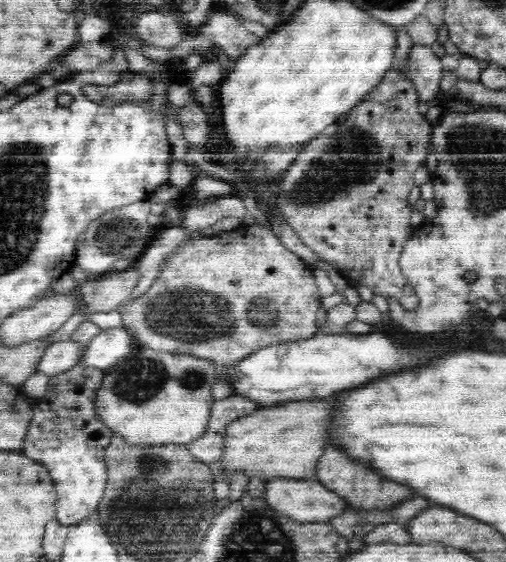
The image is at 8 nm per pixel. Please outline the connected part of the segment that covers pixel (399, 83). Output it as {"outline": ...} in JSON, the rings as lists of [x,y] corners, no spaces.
{"outline":[[[394,65],[390,68],[389,72],[384,75],[382,81],[371,90],[356,106],[352,107],[352,110],[347,112],[347,117],[344,122],[338,124],[338,130],[332,135],[322,135],[319,139],[313,139],[310,143],[306,144],[306,148],[302,150],[300,158],[284,172],[284,180],[280,182],[279,186],[279,210],[280,215],[284,216],[287,221],[287,225],[292,227],[296,234],[300,237],[300,240],[316,254],[319,260],[328,262],[329,264],[336,264],[337,270],[345,275],[348,275],[351,279],[350,284],[352,286],[365,285],[368,290],[372,290],[373,294],[378,296],[384,296],[388,298],[390,296],[398,299],[404,310],[414,310],[415,306],[418,306],[419,298],[416,296],[414,289],[408,284],[408,279],[404,276],[399,265],[400,254],[404,250],[405,242],[411,236],[413,228],[410,224],[410,219],[414,208],[408,203],[408,194],[410,190],[414,188],[414,172],[425,164],[426,156],[429,155],[428,136],[432,134],[433,126],[428,124],[428,120],[425,118],[423,112],[423,106],[419,102],[418,92],[410,78],[405,78]]]}

